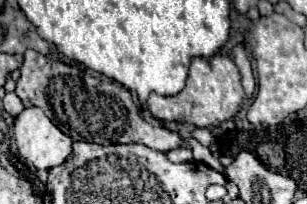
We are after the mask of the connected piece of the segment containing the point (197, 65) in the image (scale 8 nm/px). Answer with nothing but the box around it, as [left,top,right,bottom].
[148,54,244,128]

